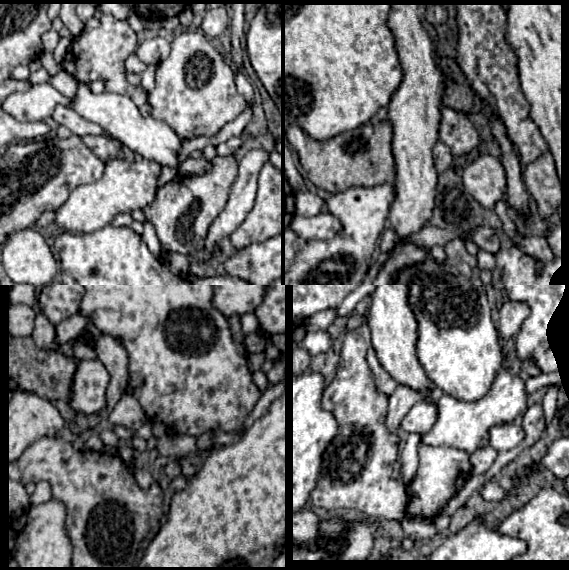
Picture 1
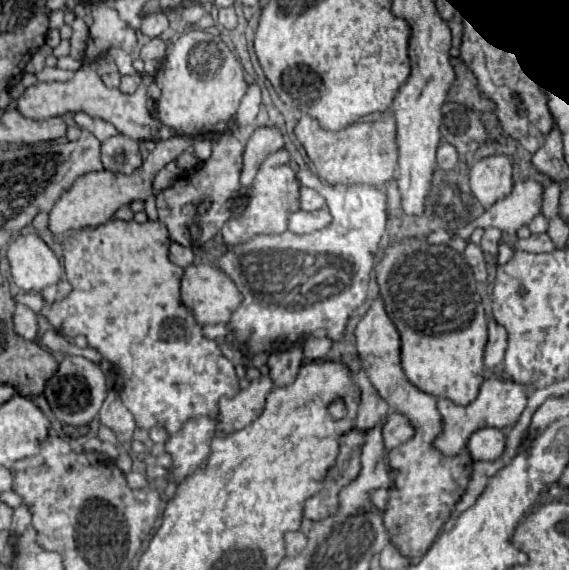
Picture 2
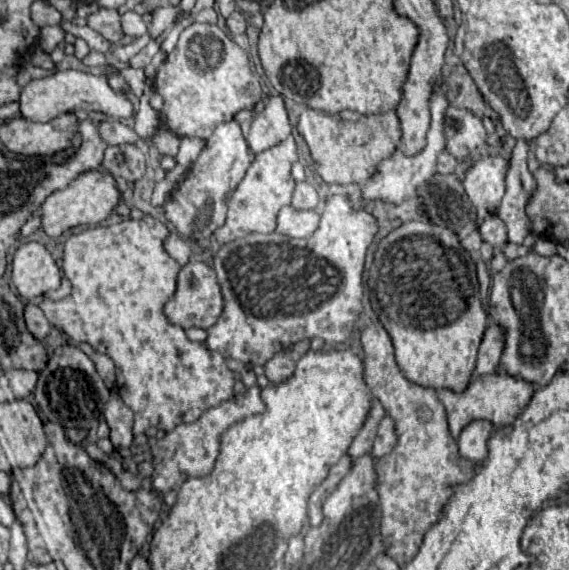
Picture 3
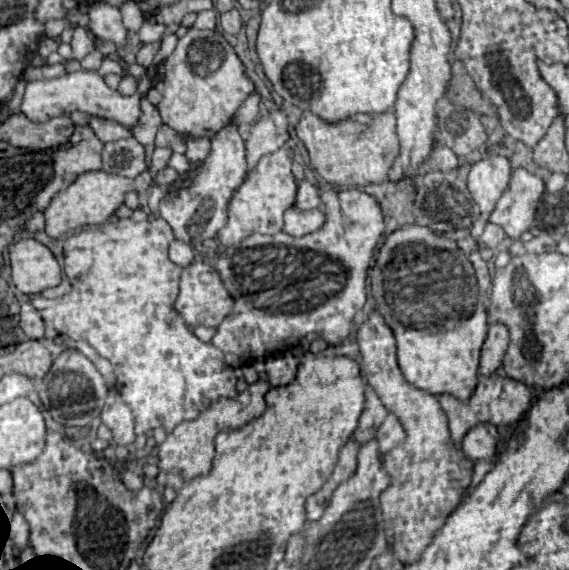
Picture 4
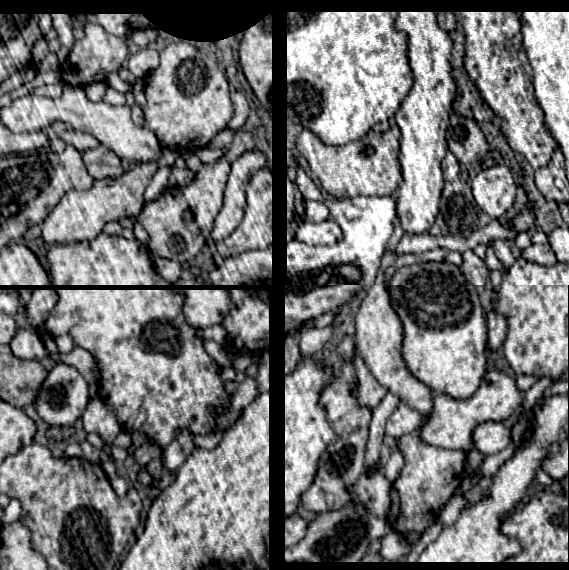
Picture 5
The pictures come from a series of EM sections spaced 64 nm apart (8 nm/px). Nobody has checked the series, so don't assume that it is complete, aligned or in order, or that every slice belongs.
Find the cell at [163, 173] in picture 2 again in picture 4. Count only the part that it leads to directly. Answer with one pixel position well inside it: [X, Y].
[168, 177]

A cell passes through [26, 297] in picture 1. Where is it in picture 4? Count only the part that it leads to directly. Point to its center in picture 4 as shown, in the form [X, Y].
[124, 289]

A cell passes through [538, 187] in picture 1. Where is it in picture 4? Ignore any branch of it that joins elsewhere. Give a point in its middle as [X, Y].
[551, 153]

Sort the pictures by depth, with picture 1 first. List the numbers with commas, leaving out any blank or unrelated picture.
1, 5, 2, 4, 3

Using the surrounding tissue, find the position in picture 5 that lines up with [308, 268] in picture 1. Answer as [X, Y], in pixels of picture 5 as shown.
[318, 275]

